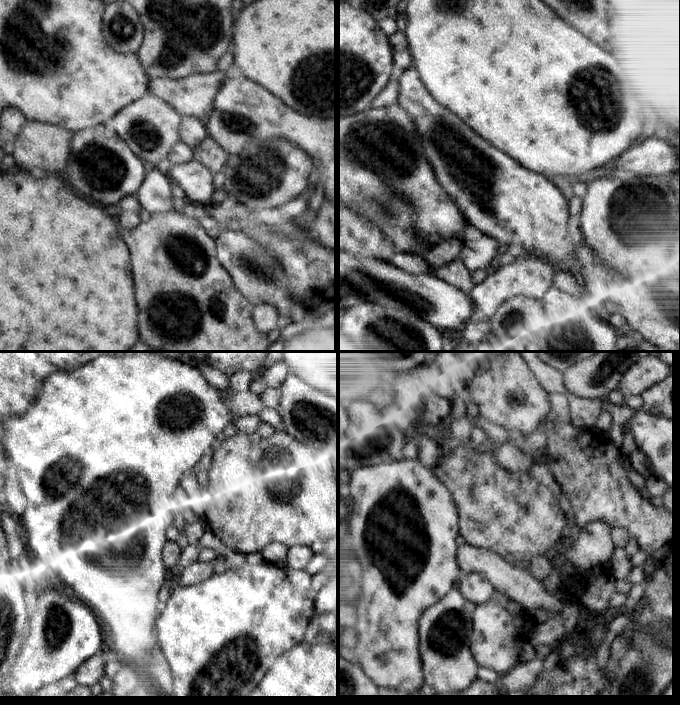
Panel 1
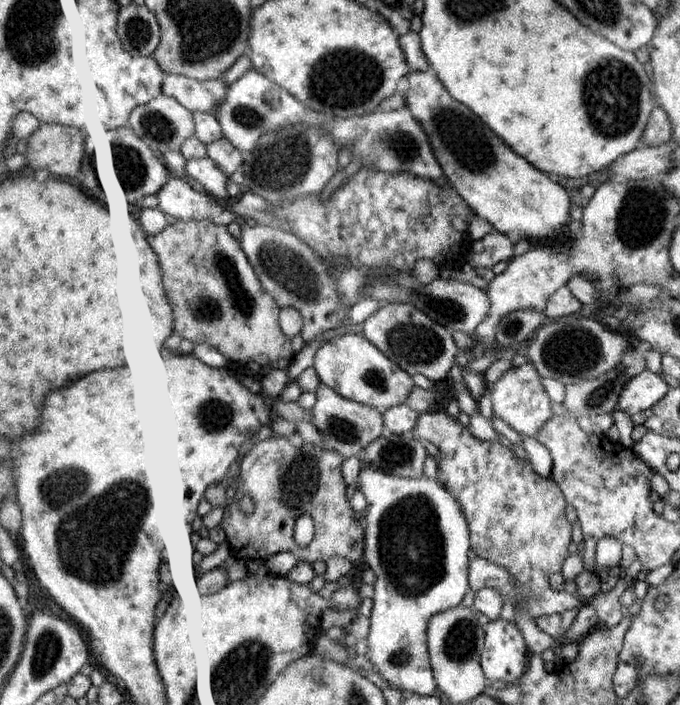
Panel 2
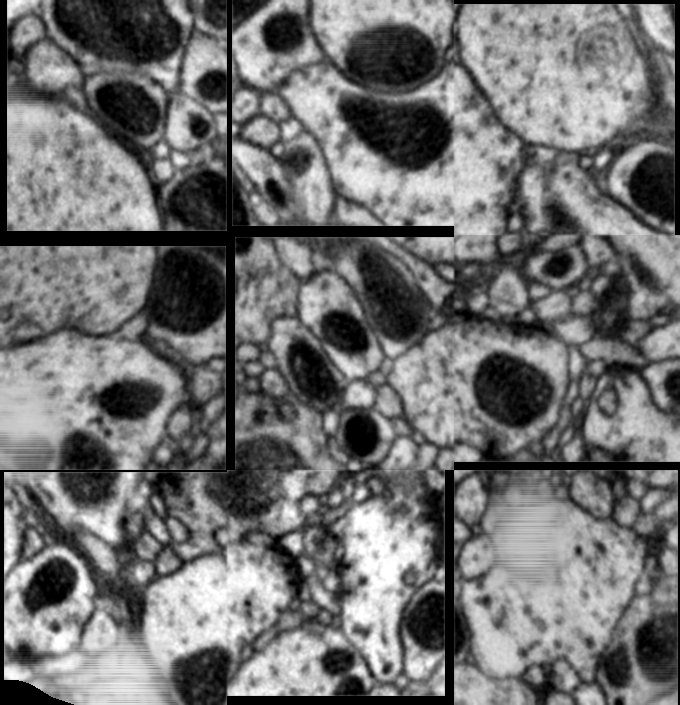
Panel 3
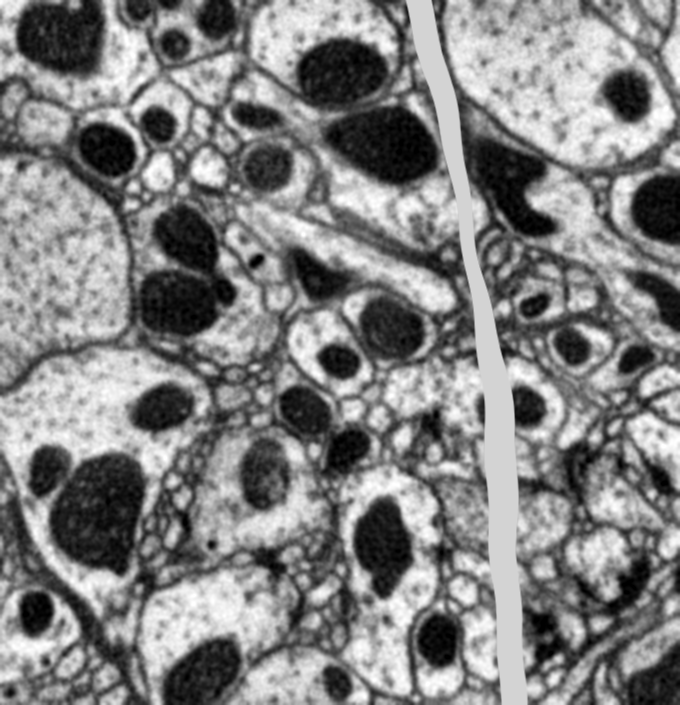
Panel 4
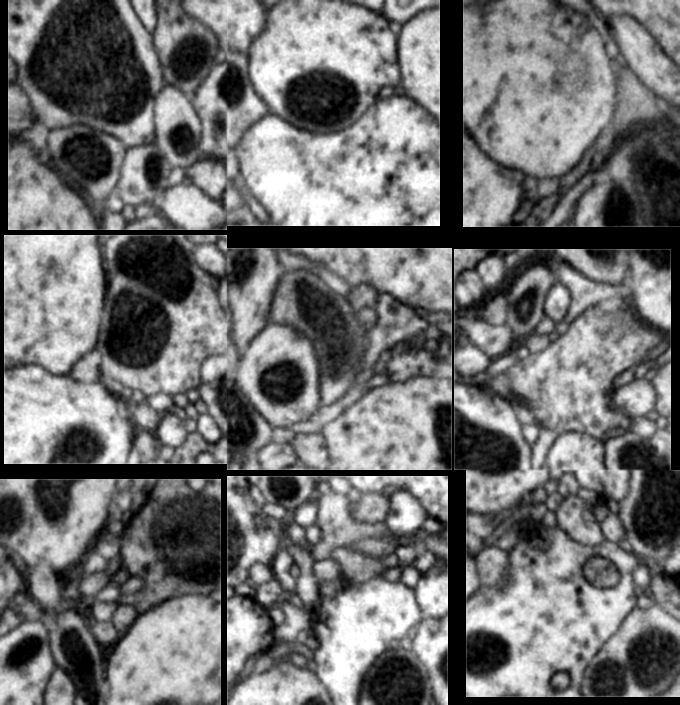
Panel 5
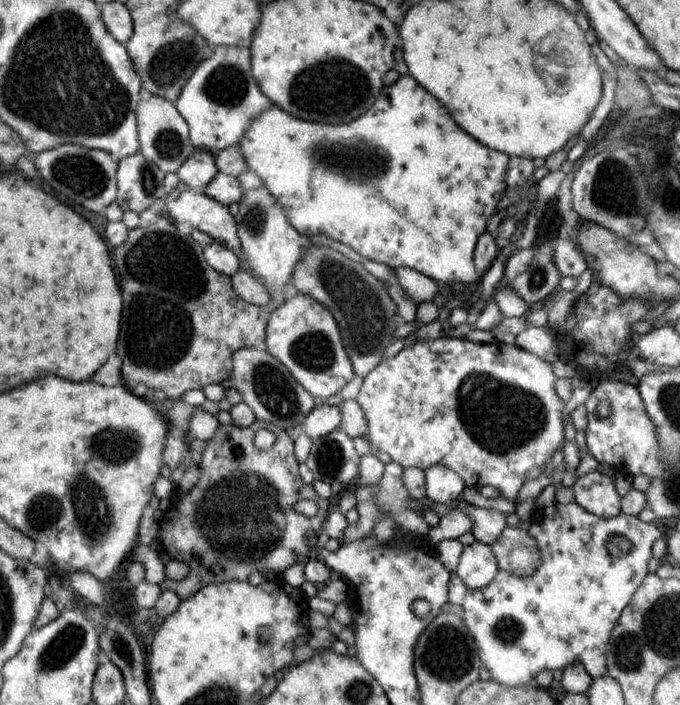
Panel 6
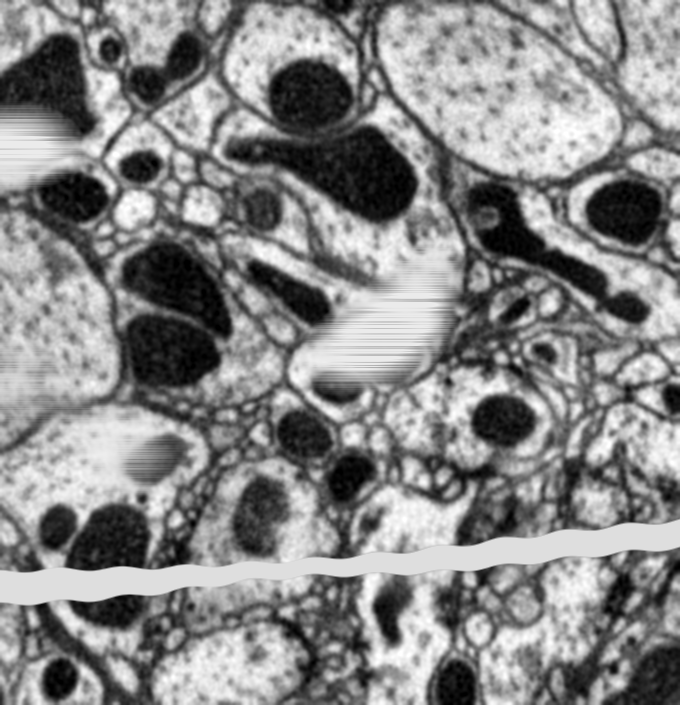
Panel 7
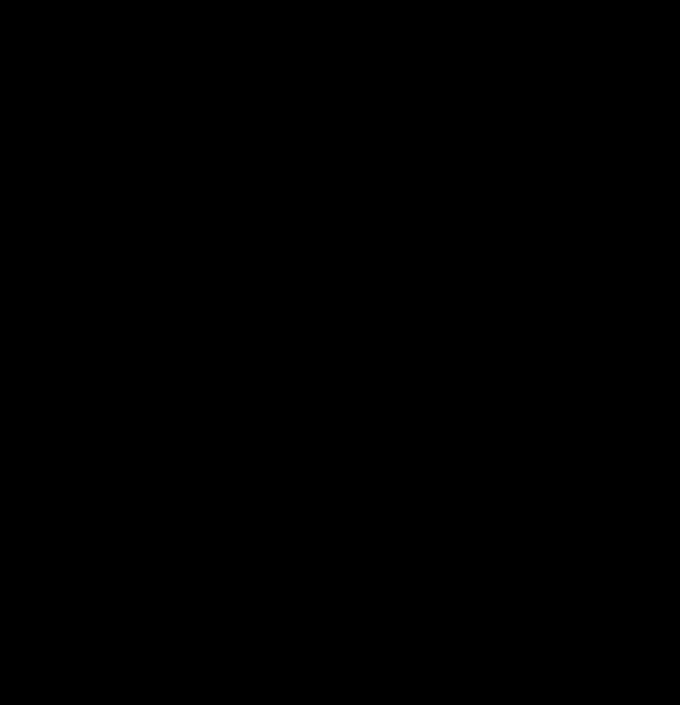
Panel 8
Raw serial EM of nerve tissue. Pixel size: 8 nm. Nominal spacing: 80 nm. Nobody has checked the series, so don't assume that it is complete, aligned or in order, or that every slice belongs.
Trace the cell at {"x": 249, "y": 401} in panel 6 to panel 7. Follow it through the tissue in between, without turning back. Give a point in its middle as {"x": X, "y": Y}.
{"x": 300, "y": 433}

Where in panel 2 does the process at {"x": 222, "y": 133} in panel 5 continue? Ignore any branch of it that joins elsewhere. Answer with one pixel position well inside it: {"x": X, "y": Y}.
{"x": 203, "y": 97}

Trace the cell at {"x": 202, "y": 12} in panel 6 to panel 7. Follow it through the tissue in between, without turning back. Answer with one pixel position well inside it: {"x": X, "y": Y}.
{"x": 216, "y": 9}

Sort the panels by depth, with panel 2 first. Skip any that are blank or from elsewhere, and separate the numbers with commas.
2, 1, 4, 7, 3, 6, 5

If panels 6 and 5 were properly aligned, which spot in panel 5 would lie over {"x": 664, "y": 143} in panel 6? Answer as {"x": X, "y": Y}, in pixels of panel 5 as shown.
{"x": 679, "y": 173}

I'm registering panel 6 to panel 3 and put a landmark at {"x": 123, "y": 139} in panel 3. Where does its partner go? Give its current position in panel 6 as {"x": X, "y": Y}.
{"x": 77, "y": 206}

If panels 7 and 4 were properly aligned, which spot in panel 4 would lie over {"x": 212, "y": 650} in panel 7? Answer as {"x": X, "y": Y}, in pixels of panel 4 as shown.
{"x": 202, "y": 590}

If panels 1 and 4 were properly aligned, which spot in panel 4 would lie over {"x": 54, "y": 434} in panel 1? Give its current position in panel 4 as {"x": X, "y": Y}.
{"x": 50, "y": 421}

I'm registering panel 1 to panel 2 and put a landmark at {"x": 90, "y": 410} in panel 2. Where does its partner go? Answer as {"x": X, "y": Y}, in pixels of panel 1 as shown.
{"x": 97, "y": 399}

